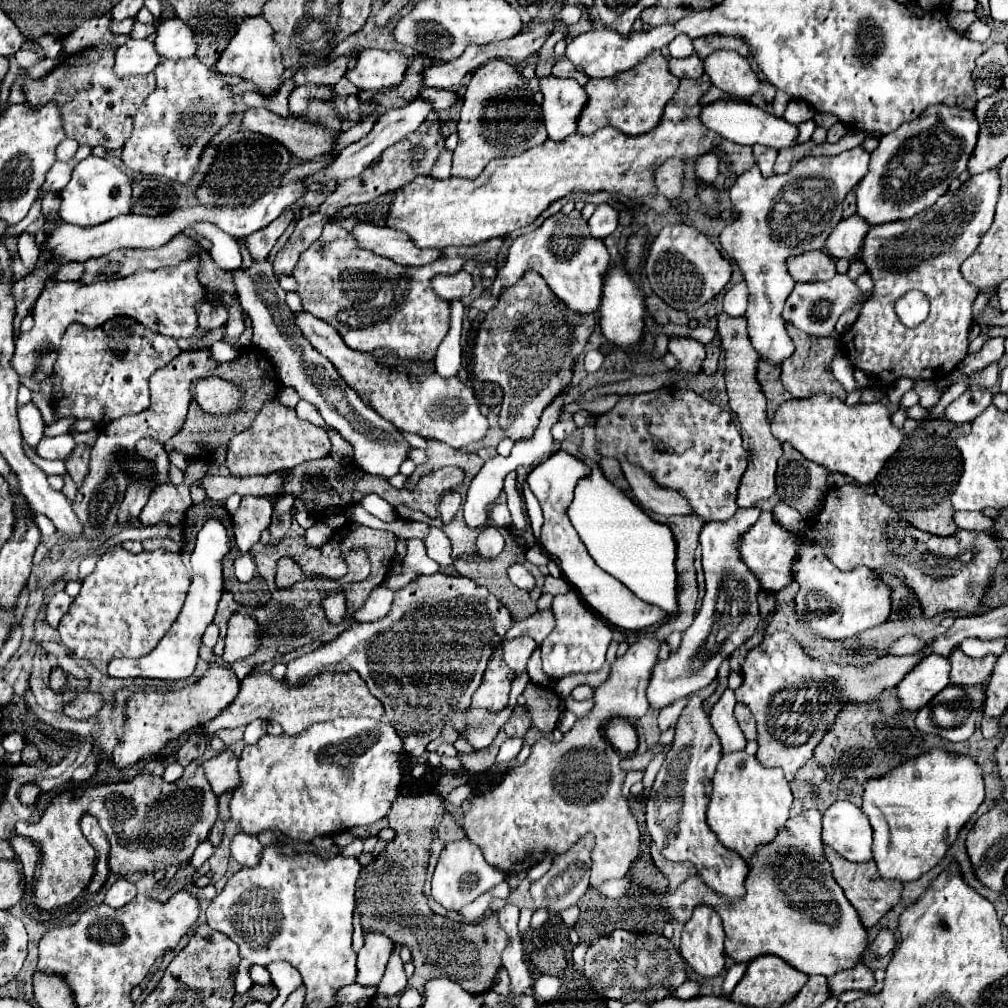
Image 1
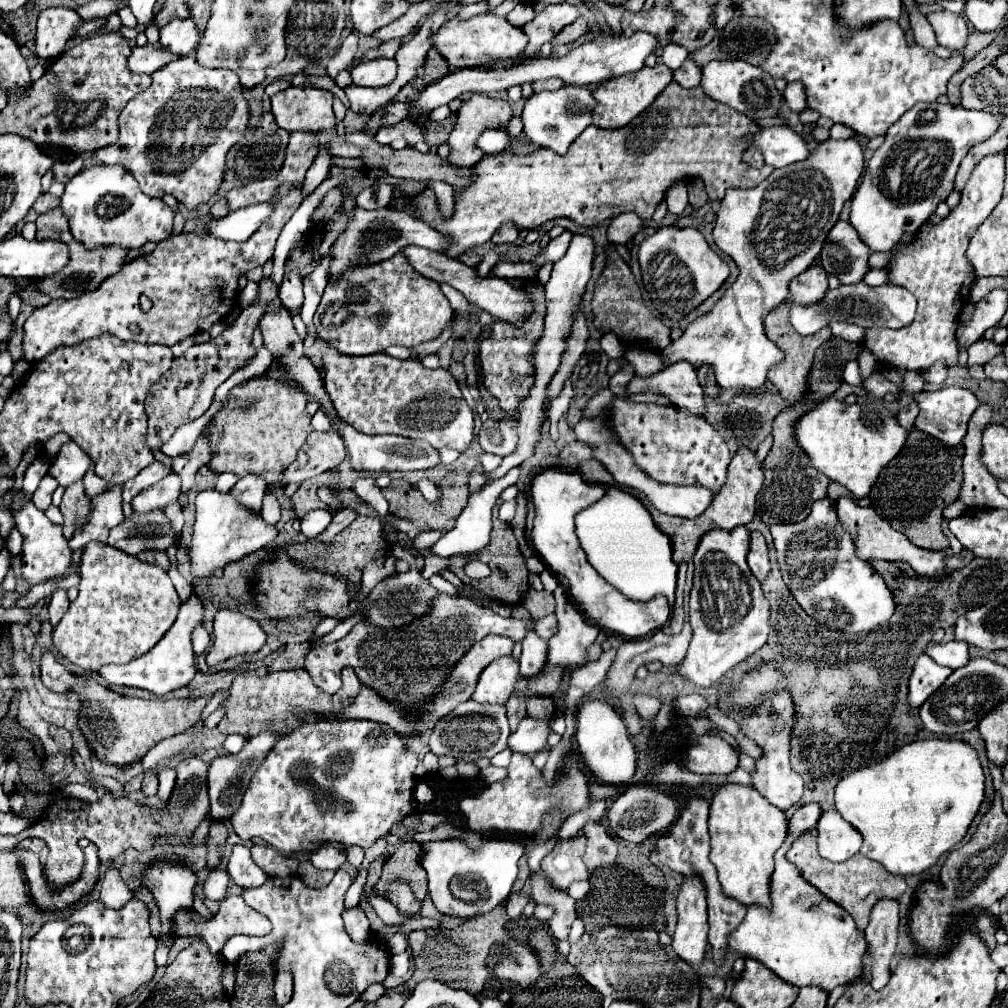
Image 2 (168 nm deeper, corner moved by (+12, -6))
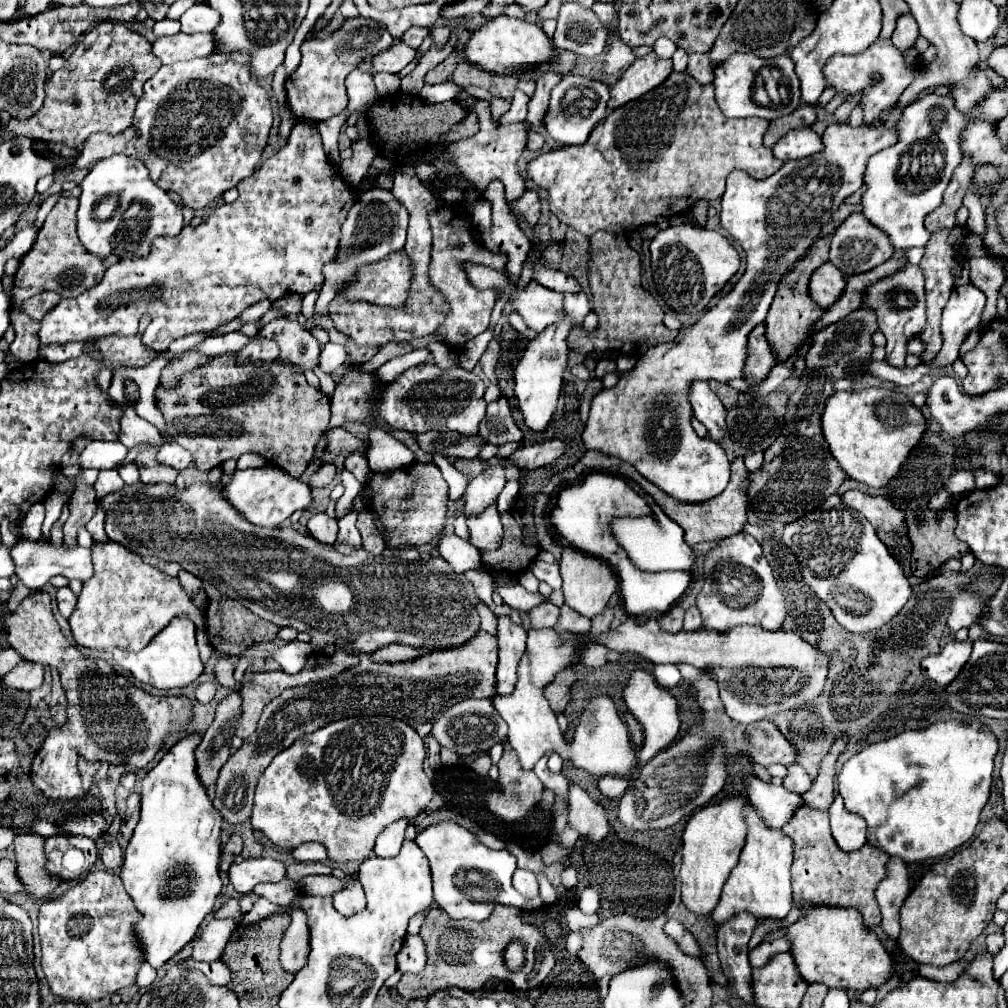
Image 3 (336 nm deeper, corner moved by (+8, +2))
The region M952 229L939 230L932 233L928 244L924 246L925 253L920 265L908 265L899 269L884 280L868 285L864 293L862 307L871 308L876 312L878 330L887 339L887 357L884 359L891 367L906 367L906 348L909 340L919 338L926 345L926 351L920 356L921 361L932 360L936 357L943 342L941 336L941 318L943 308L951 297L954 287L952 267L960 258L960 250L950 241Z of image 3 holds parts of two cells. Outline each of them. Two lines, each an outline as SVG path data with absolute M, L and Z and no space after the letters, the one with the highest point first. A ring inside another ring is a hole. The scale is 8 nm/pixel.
M944 229L932 233L928 244L924 246L924 256L920 260L920 268L922 268L925 280L927 313L927 327L922 333L920 333L920 336L917 337L926 345L926 351L920 356L921 361L934 359L939 350L941 350L943 342L940 327L943 308L945 308L947 300L951 297L951 292L954 287L954 277L952 276L953 264L960 258L959 248L954 246L953 242L950 241L951 231L952 229Z
M908 265L899 269L899 272L892 274L891 277L884 277L884 280L868 285L862 307L871 308L876 312L878 330L887 339L887 345L884 346L887 357L884 360L891 364L891 367L906 367L907 343L919 337L927 327L925 280L920 265Z

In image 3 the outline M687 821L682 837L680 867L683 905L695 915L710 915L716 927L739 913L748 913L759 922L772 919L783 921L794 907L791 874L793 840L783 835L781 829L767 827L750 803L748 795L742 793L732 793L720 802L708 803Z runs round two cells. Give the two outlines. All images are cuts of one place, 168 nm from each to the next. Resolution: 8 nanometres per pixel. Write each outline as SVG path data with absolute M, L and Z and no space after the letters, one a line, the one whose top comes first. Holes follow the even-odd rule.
M732 793L720 802L708 803L687 818L688 824L684 828L682 837L680 879L683 905L695 915L710 915L715 909L715 905L720 900L723 885L739 860L748 834L743 815L748 803L750 803L748 795Z
M751 803L745 807L743 815L748 827L747 840L736 866L723 885L719 902L710 913L716 927L739 913L748 913L759 922L772 919L783 921L794 907L791 874L793 840L783 835L781 829L767 827Z

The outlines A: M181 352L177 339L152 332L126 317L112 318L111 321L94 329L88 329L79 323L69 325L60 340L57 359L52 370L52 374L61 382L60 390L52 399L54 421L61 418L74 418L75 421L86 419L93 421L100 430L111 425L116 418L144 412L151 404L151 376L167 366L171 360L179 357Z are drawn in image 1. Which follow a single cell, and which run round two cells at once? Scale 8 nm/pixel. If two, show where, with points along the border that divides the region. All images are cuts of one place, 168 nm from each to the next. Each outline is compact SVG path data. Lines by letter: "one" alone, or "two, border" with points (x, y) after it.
A: one

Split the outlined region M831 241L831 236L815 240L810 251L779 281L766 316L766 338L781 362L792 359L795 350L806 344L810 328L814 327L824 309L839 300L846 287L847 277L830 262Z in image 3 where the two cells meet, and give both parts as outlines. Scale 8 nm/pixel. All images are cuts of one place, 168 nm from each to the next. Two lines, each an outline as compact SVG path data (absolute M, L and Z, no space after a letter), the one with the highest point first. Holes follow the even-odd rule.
M831 236L819 237L818 240L815 240L810 251L802 256L802 259L794 264L794 268L787 271L783 279L779 281L775 297L773 297L766 316L766 338L781 362L792 359L795 356L795 350L800 349L800 345L806 344L810 328L814 327L815 322L823 314L824 309L820 308L809 294L809 284L815 270L830 262L831 241Z
M831 262L819 266L811 275L809 294L820 308L831 307L842 296L847 277Z

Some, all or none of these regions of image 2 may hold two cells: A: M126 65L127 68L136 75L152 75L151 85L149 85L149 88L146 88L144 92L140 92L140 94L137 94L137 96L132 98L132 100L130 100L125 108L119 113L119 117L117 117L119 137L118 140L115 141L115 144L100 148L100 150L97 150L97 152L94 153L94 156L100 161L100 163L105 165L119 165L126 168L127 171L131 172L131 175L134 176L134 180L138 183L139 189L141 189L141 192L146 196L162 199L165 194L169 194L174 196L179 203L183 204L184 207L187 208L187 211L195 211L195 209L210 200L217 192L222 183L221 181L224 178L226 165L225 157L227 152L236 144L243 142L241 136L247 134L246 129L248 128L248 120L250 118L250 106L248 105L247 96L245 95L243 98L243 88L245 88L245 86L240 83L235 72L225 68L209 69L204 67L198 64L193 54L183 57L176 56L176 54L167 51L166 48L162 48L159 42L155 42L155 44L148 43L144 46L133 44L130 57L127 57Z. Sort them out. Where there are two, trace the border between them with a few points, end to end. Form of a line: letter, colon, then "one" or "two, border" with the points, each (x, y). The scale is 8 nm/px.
A: two, border (179, 58), (160, 67), (152, 75)

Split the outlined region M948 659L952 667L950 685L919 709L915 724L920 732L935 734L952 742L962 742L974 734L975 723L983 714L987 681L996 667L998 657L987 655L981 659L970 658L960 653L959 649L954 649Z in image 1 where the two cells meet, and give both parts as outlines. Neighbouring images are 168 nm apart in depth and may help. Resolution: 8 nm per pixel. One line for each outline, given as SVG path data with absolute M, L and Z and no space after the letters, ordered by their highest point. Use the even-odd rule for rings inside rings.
M954 649L948 659L952 667L950 684L968 686L987 683L998 657L987 655L981 659L970 658L960 653L959 649Z
M947 685L931 701L919 709L915 724L920 732L935 734L952 742L962 742L970 738L976 730L976 722L982 716L986 702L986 685Z

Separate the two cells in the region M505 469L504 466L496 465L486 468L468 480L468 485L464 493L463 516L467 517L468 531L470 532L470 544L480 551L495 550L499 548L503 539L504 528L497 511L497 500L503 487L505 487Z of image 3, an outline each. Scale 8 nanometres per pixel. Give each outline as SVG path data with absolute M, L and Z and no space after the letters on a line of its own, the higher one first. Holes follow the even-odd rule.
M496 465L486 468L474 478L469 478L463 496L464 517L477 517L492 503L497 503L506 484L505 471L504 466Z
M492 503L479 516L468 517L466 524L468 524L472 546L480 551L499 548L504 535L504 528L499 514L496 503Z

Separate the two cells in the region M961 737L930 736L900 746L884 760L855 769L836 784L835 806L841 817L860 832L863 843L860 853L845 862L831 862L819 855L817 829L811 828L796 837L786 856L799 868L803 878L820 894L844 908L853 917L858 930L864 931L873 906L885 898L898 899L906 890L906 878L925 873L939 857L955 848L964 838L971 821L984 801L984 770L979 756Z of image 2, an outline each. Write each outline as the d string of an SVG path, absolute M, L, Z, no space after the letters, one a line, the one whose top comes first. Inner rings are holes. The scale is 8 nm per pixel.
M930 736L904 744L884 760L844 776L835 787L835 806L841 817L860 832L863 839L860 854L904 878L932 868L943 853L964 838L984 801L984 770L977 753L961 737Z
M811 828L796 837L791 849L786 853L787 860L799 868L803 878L817 888L820 894L824 894L826 898L849 912L858 930L864 931L868 926L873 906L885 898L900 898L906 890L906 878L887 872L879 862L860 853L845 862L831 862L819 855L816 838L816 828Z

